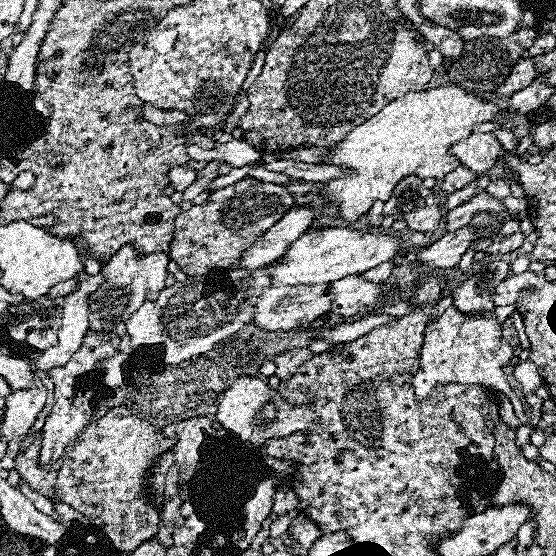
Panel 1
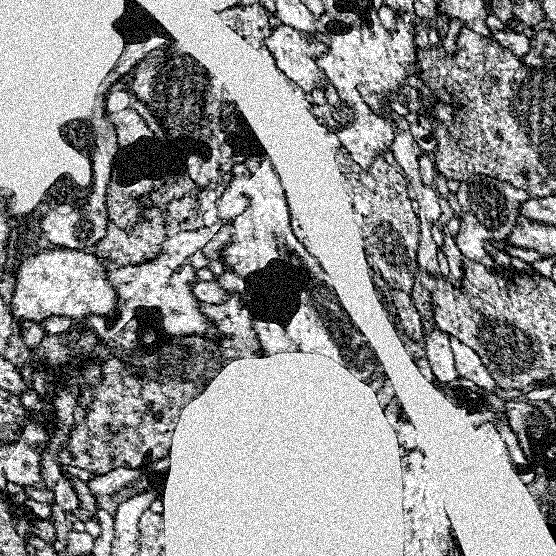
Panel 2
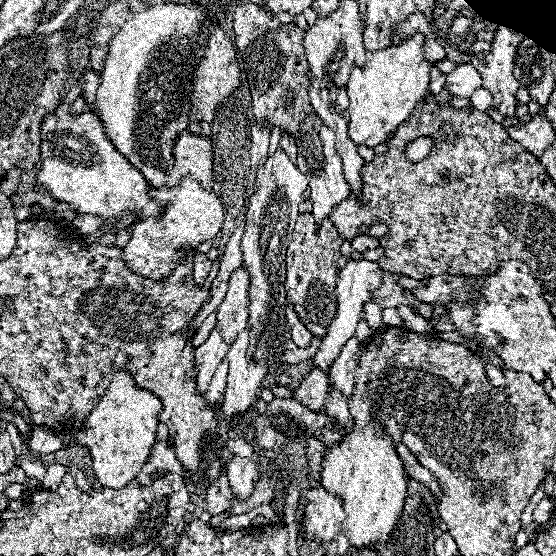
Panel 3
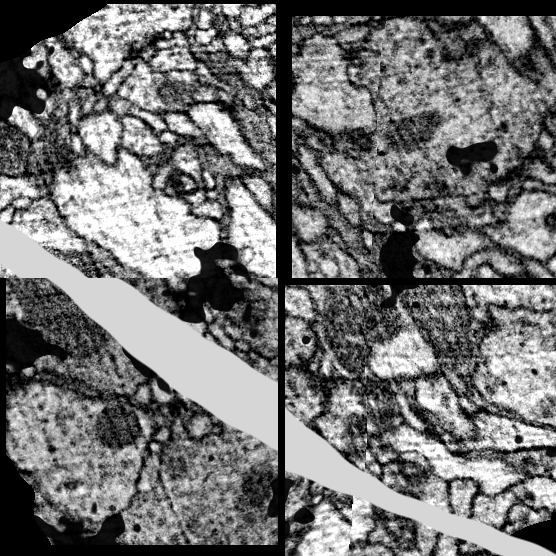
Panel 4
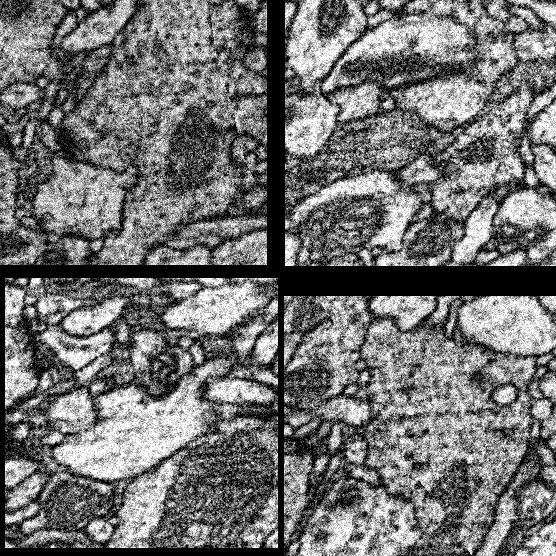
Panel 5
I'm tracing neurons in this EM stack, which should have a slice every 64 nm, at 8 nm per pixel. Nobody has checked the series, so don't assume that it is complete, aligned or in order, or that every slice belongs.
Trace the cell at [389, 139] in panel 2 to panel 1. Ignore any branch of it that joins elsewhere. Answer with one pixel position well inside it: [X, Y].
[126, 278]

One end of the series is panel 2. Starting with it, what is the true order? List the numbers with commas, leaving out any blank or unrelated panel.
2, 3, 5, 1, 4

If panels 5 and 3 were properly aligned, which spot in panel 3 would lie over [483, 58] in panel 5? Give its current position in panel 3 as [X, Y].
[184, 12]

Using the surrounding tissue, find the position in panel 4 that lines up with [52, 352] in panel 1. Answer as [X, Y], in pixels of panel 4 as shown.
[430, 456]

